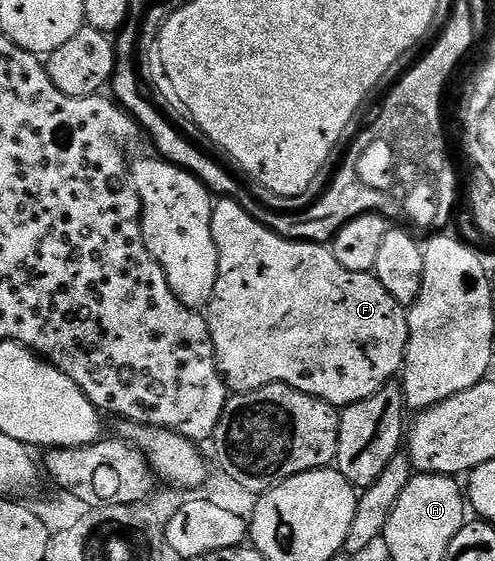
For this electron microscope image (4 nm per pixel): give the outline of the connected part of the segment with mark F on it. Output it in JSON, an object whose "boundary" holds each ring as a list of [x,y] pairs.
{"boundary":[[[221,198],[214,201],[211,236],[215,236],[215,248],[219,252],[219,272],[215,280],[215,292],[209,298],[207,317],[217,357],[217,367],[230,391],[246,394],[263,388],[267,384],[282,382],[299,392],[307,392],[327,404],[344,408],[359,400],[367,400],[367,396],[375,396],[379,388],[390,385],[402,373],[408,346],[409,316],[406,307],[400,306],[395,296],[391,296],[391,292],[387,292],[387,288],[383,288],[383,284],[379,284],[379,280],[372,273],[351,272],[351,268],[343,268],[343,264],[335,260],[332,249],[328,245],[315,242],[293,242],[290,238],[281,237],[274,230],[268,230],[233,198]]]}

